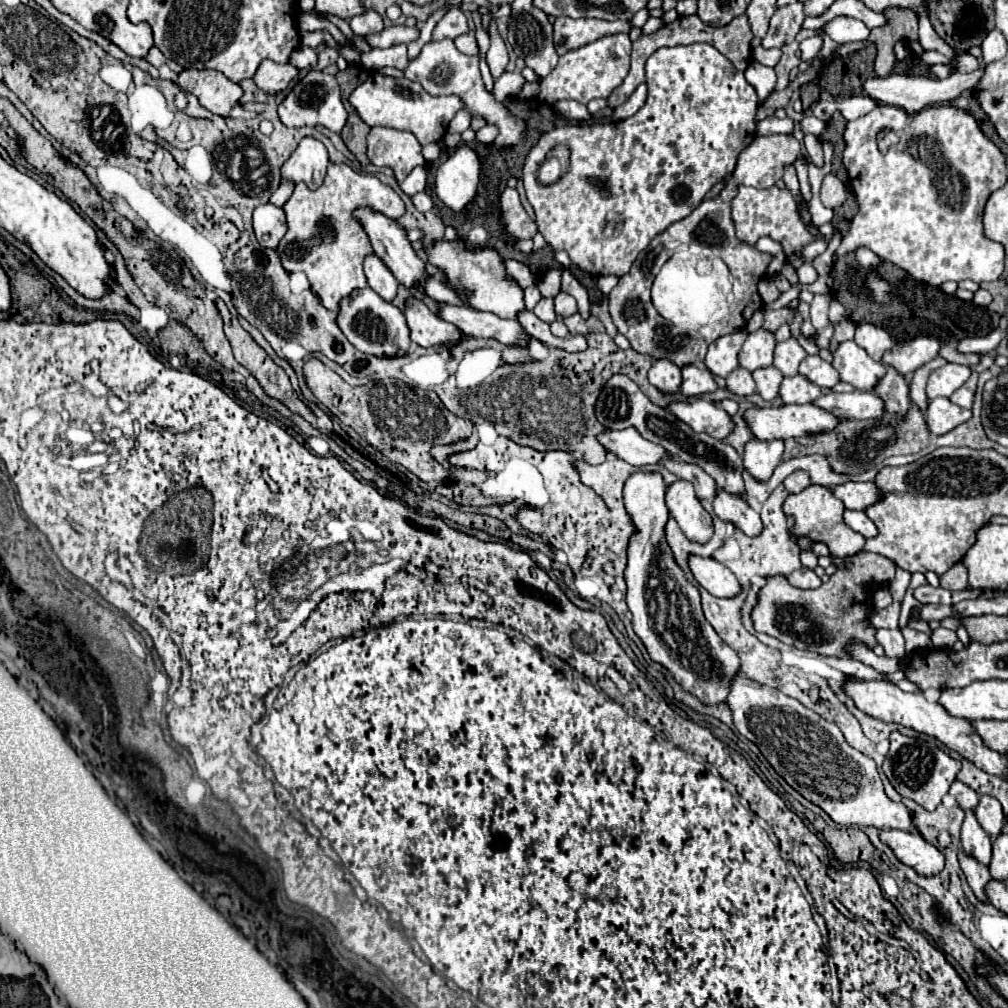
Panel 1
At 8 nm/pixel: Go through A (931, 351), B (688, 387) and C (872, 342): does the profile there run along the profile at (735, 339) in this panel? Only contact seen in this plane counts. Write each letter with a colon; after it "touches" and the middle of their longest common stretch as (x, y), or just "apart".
A: apart
B: touches (706, 370)
C: apart

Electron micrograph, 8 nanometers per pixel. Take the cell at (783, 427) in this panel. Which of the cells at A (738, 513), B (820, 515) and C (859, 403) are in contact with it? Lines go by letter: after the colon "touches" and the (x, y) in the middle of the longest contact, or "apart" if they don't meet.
A: apart
B: apart
C: touches (828, 411)

